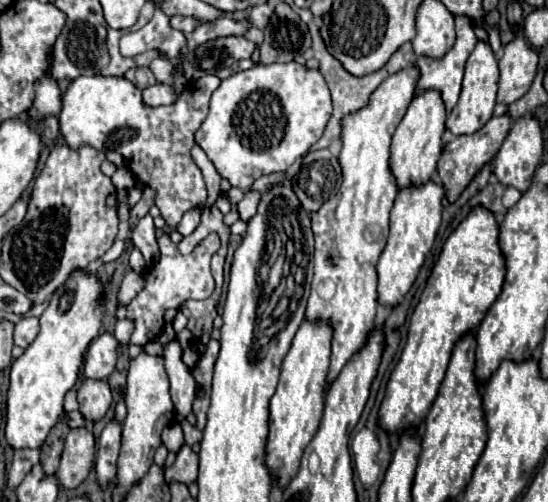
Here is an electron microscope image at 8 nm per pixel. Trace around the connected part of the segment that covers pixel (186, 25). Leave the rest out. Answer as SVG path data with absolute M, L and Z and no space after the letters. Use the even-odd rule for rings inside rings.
M172 17L170 19L170 23L172 23L172 27L174 29L180 29L182 33L186 33L186 35L190 35L196 27L198 27L198 19L192 19L192 17Z

